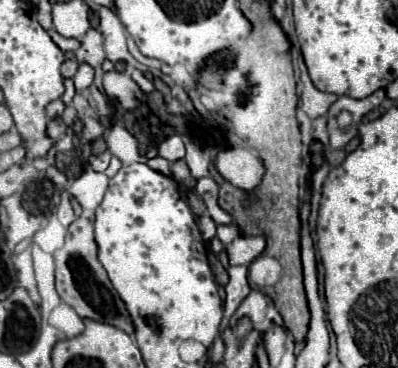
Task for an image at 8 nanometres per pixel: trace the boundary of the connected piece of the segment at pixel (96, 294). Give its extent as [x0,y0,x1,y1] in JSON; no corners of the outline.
[54,216,134,334]

